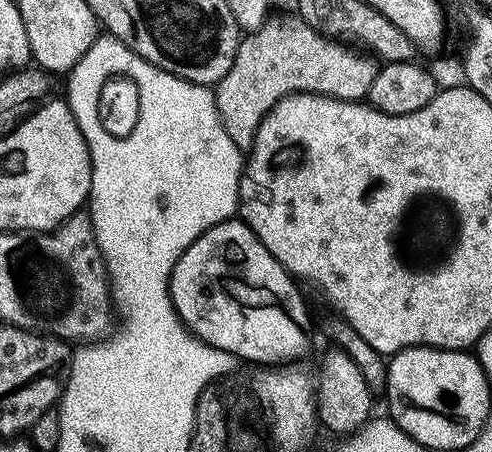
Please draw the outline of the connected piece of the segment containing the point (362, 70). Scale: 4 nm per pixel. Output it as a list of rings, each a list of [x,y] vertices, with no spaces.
[[[299,17],[274,18],[267,18],[266,23],[260,25],[255,31],[249,32],[239,42],[236,57],[232,61],[232,69],[228,69],[228,73],[224,73],[222,80],[213,88],[220,125],[224,125],[224,133],[232,137],[238,150],[243,153],[249,152],[253,147],[254,134],[258,131],[260,121],[264,121],[266,114],[285,95],[312,93],[313,95],[327,95],[333,99],[362,101],[366,99],[368,89],[379,69],[379,64],[369,54],[361,55],[360,52],[353,51],[355,49],[353,46],[337,38],[329,38],[321,31],[314,31]]]

